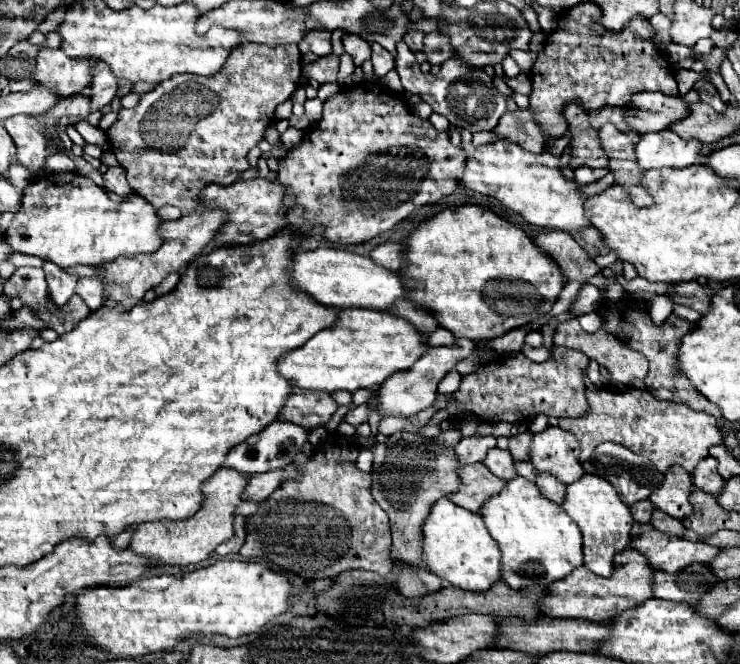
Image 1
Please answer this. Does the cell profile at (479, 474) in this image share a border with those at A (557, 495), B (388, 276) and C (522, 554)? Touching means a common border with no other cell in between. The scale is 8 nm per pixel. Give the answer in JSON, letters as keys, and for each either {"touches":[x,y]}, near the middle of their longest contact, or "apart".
{"A":"apart","B":"apart","C":{"touches":[492,497]}}

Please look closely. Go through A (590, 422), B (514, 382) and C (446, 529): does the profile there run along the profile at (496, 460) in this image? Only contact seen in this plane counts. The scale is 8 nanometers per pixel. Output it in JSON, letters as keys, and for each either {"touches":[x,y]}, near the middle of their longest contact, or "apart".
{"A":"apart","B":"apart","C":"apart"}

